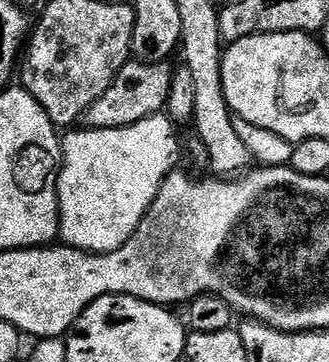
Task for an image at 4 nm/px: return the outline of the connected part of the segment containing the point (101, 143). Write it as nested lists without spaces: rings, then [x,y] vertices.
[[[167,112],[155,113],[133,125],[117,129],[77,128],[63,134],[64,163],[60,167],[60,232],[80,233],[79,248],[87,253],[113,253],[136,233],[148,209],[154,203],[162,183],[177,168],[176,156],[180,145],[176,142],[176,129]]]

